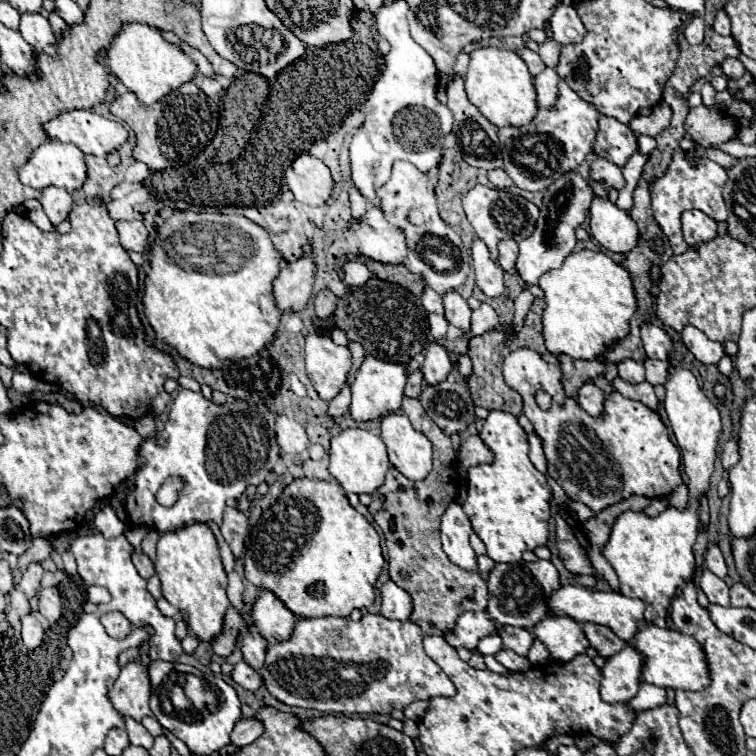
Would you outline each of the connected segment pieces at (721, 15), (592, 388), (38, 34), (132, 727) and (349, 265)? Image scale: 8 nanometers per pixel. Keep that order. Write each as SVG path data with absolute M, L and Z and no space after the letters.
M718 11L716 21L714 21L714 29L720 35L730 35L730 21L728 21L728 15L724 11Z
M588 383L588 385L580 387L576 401L586 413L600 415L602 413L602 403L604 403L604 393L594 383Z
M22 13L20 33L36 51L42 51L42 53L48 53L48 55L56 53L56 47L54 47L56 37L54 37L54 31L52 31L52 27L50 27L50 23L44 15Z
M124 717L124 721L126 721L126 731L128 731L128 737L130 737L130 743L132 743L132 745L140 745L140 747L150 749L154 737L142 727L142 723L134 721L132 717Z
M346 261L342 265L344 271L344 283L352 287L360 287L370 279L370 271L362 261Z

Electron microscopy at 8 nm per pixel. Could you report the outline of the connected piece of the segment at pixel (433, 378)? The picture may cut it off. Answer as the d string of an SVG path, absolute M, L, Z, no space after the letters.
M436 343L428 345L426 353L424 353L424 365L422 365L424 381L428 385L436 385L436 383L444 381L450 371L452 371L452 361L450 361L448 351Z

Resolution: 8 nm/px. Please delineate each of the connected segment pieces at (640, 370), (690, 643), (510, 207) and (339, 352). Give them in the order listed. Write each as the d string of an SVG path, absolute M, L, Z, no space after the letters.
M620 361L618 363L618 373L626 383L642 383L644 381L644 367L638 361Z
M648 623L638 629L632 645L644 657L642 681L658 685L658 687L688 689L688 691L702 691L708 687L710 675L706 669L704 651L698 645L698 641L692 639L690 635L684 635L676 629L660 629L660 627Z
M486 185L472 187L462 197L462 205L464 205L464 211L466 211L470 225L474 227L478 237L482 237L484 243L488 245L488 251L494 261L498 257L498 249L496 249L498 241L502 241L502 239L522 241L524 237L528 237L528 233L532 233L532 229L536 229L536 221L540 215L540 209L532 201L528 201L520 195L514 195L510 191L494 189L494 187L486 187Z
M308 333L306 335L306 373L324 401L336 397L346 383L346 375L352 367L352 353L348 347L336 345L330 335Z

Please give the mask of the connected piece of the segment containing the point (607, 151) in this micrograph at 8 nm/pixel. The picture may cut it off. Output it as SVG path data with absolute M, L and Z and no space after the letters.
M600 117L600 129L594 141L594 151L596 155L606 157L614 165L624 167L628 157L638 151L636 135L628 125L612 117Z

